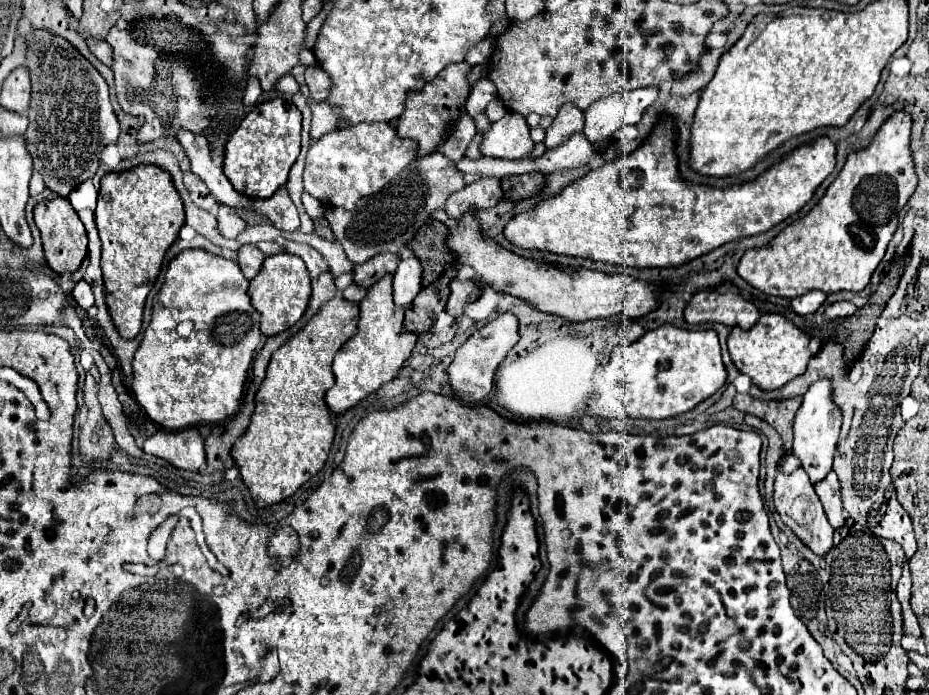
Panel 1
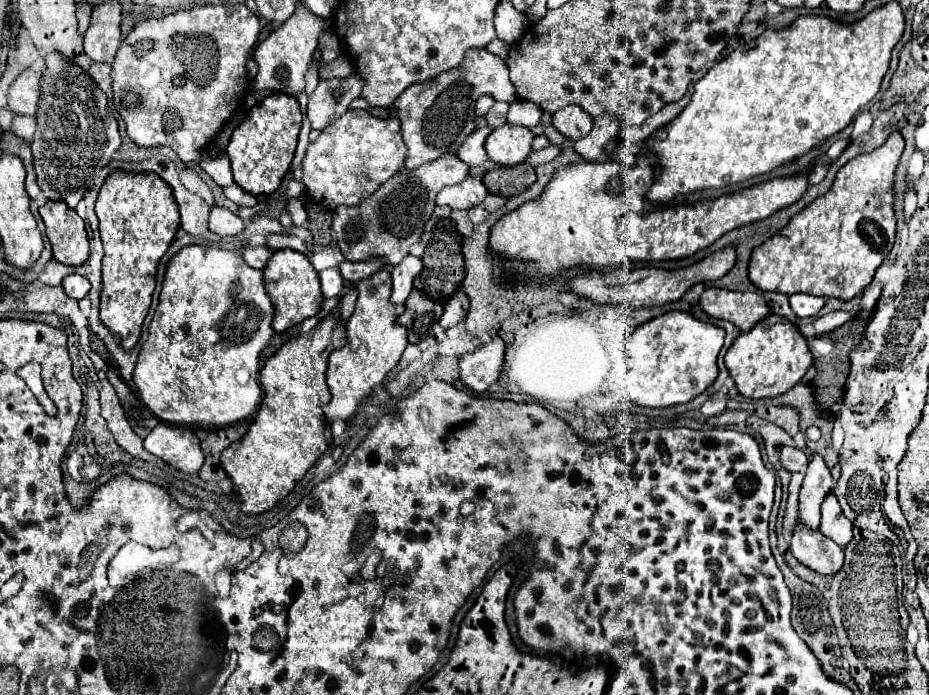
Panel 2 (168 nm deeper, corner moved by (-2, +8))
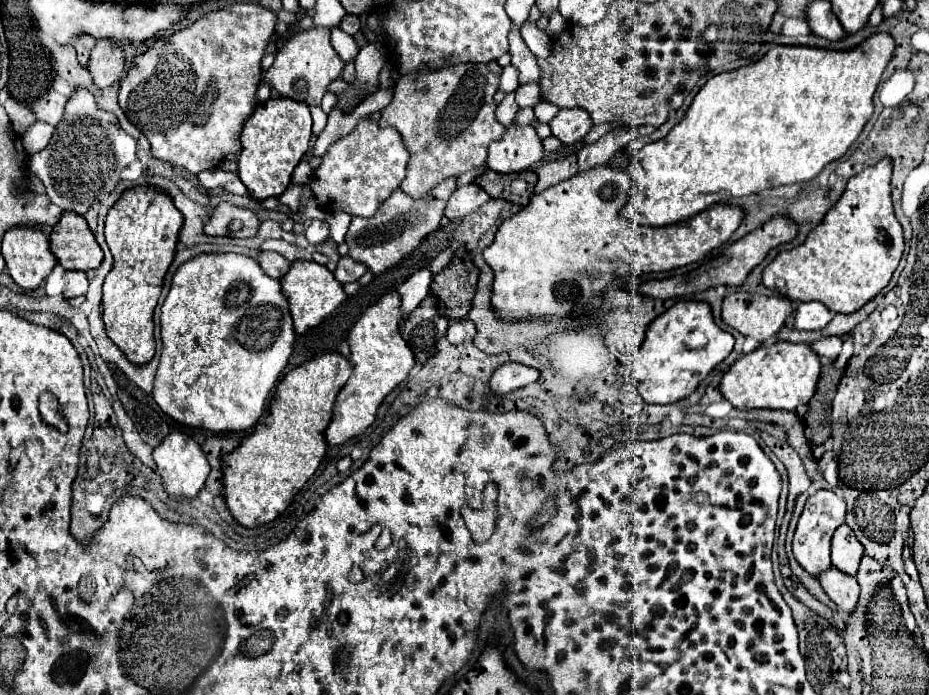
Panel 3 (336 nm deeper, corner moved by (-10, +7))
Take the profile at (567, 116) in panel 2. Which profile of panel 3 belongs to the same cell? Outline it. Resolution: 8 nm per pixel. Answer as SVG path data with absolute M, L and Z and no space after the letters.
M559 109L559 113L549 121L549 127L557 139L571 145L589 133L593 121L585 109Z

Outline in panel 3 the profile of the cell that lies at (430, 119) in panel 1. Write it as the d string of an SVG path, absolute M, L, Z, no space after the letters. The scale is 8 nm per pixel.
M495 61L459 63L459 65L445 65L441 69L422 66L417 71L419 75L403 75L401 79L397 79L393 87L393 101L381 111L379 127L397 129L403 137L407 151L411 153L411 159L407 163L407 177L401 183L401 189L409 197L429 199L433 187L437 187L443 179L457 177L457 175L463 175L465 171L485 165L489 143L495 139L501 139L505 133L505 127L495 119L497 103L493 101L493 95L499 89L501 71L503 69Z

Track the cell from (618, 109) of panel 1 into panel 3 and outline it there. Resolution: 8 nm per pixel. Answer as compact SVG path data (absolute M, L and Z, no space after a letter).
M609 131L607 135L603 135L597 143L593 145L585 145L579 153L577 153L577 161L579 161L579 171L587 171L599 165L607 165L609 159L615 155L615 151L619 149L619 143L615 139L615 133Z

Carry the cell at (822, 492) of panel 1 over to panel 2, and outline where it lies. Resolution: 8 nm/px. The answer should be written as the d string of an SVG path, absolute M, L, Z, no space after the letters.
M829 492L823 500L821 506L821 530L823 534L827 534L831 540L839 542L841 548L845 548L845 544L853 538L853 522L845 518L835 492Z

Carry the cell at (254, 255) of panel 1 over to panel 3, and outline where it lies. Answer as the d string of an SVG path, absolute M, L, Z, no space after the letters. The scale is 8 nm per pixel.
M263 251L261 259L259 259L259 265L273 279L281 279L289 271L289 267L291 267L291 263L287 263L287 259L277 255L275 251Z

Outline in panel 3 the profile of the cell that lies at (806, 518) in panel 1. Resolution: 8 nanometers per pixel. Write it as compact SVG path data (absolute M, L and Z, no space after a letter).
M835 567L827 571L821 579L821 587L827 593L827 597L845 613L853 613L859 603L859 585L857 579L847 579L847 575L839 575Z

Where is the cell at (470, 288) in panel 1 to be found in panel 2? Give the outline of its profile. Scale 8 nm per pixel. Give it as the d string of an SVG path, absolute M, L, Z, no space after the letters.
M459 288L453 294L453 298L449 298L445 302L445 312L441 316L441 326L445 326L445 328L455 326L459 320L463 320L467 316L467 310L469 310L469 296L463 294L463 290Z

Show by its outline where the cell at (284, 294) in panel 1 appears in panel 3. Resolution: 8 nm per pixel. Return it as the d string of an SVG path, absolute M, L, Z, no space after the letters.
M299 261L291 265L291 271L281 279L283 293L289 299L291 317L297 333L307 333L311 327L317 327L327 315L331 315L345 299L347 293L343 291L343 283L339 283L333 273L315 261Z

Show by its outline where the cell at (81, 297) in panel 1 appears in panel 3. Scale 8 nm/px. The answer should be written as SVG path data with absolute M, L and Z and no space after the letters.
M65 271L65 273L63 273L63 279L65 279L63 295L65 295L67 299L87 293L89 283L87 283L87 277L85 277L83 271Z

